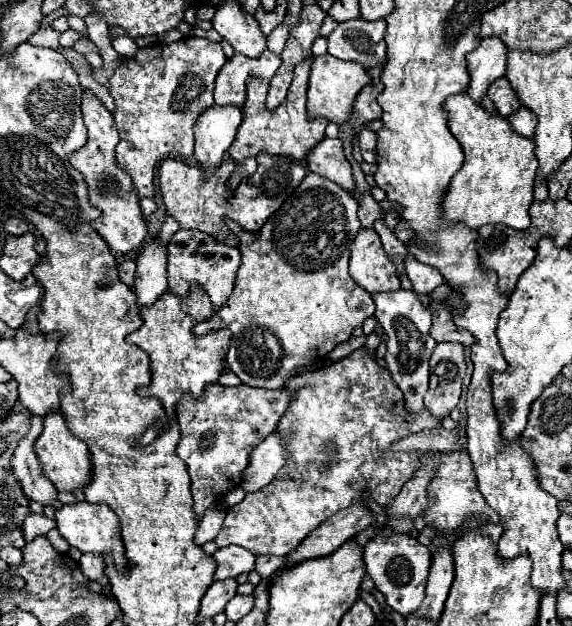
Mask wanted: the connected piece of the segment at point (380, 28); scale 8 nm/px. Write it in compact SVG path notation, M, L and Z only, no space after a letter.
M361 17L343 21L327 39L329 55L343 61L355 61L367 71L383 67L387 63L386 27L385 19L373 23Z

